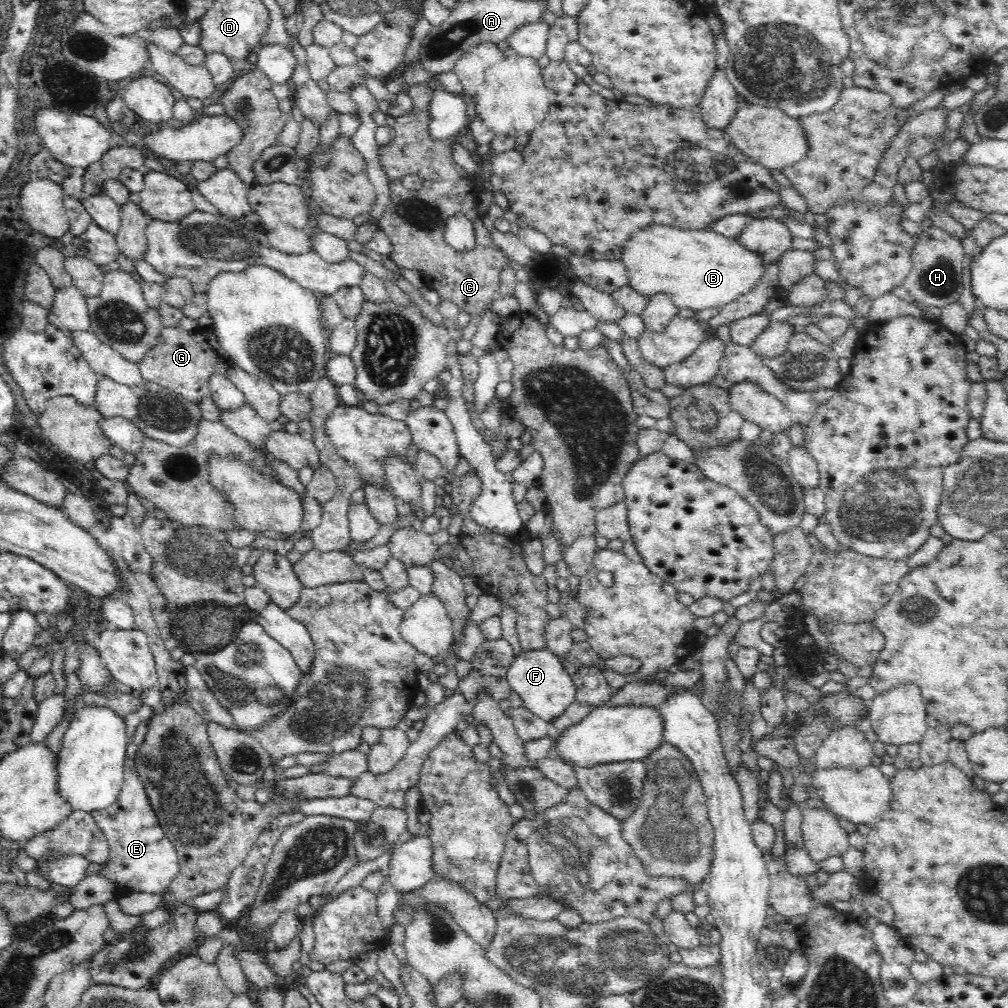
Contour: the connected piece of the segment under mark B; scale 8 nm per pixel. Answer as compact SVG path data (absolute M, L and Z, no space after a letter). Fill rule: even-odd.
M650 224L644 230L638 230L636 234L632 234L630 240L626 242L626 248L622 250L620 261L626 267L628 284L634 290L645 297L662 293L671 294L674 304L679 309L695 311L712 307L721 308L729 302L734 302L742 294L752 292L760 284L765 267L760 255L742 246L735 238L722 236L710 228L682 230L662 224Z

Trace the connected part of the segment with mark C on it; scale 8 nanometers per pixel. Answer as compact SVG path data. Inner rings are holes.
M416 84L416 86L408 88L407 95L412 99L412 108L406 114L391 120L391 125L394 129L393 139L384 146L379 147L380 162L389 178L390 202L388 202L388 206L386 206L384 214L379 218L377 225L379 230L384 232L390 239L392 245L391 260L400 268L419 270L423 273L424 284L430 289L437 290L440 300L450 300L461 311L475 315L481 312L490 301L498 297L500 272L506 264L510 265L512 260L504 252L498 251L498 246L494 246L486 226L482 223L482 216L475 211L476 194L480 193L480 189L476 187L471 175L452 159L452 146L455 143L460 143L458 140L459 132L446 140L434 140L430 136L428 125L430 122L429 104L432 93L433 90L430 85ZM406 174L420 176L422 178L422 188L417 191L406 189L400 181ZM458 212L469 218L474 225L477 236L475 252L456 250L446 244L443 238L445 222L450 216L454 216Z

